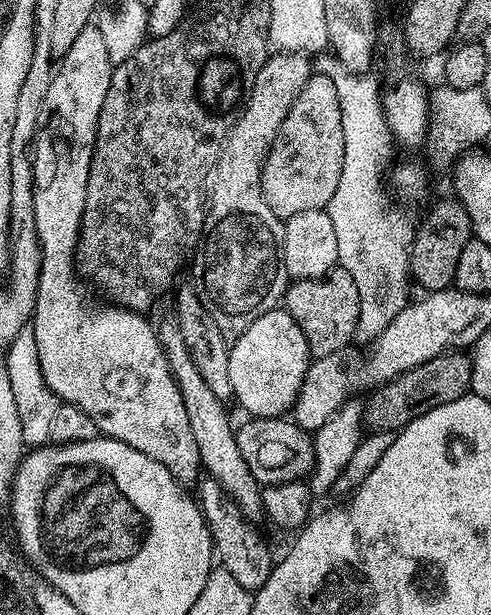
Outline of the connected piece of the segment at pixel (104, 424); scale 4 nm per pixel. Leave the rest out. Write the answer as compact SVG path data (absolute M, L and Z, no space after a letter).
M98 26L86 27L81 29L77 41L69 45L69 53L65 53L54 68L49 93L45 93L41 116L45 130L34 148L31 164L33 221L43 260L39 270L35 312L31 315L29 326L36 338L37 361L44 375L44 384L56 400L71 403L86 413L94 421L100 436L116 439L137 449L137 453L145 453L145 457L153 457L153 461L165 465L165 469L169 469L169 473L180 484L194 484L201 475L197 441L193 441L193 429L189 429L189 417L185 417L185 405L181 401L179 387L171 375L156 330L143 320L146 318L140 312L114 305L98 307L90 303L86 293L79 288L80 280L73 262L79 240L79 225L85 209L95 129L99 126L99 110L111 88L112 70L113 64Z

